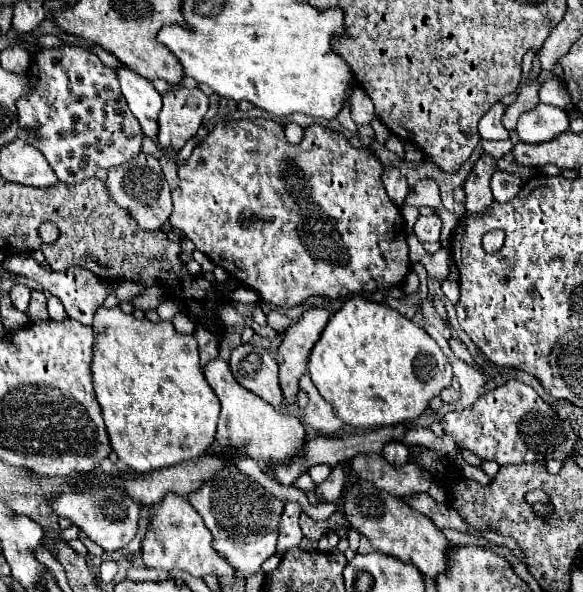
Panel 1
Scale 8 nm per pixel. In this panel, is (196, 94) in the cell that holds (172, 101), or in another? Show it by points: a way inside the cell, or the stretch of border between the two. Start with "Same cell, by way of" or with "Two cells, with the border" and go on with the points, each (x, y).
Same cell, by way of (174, 103), (181, 97)

